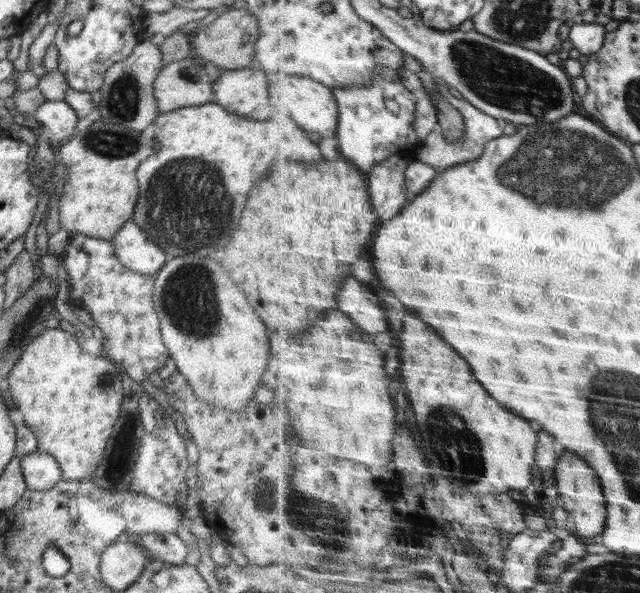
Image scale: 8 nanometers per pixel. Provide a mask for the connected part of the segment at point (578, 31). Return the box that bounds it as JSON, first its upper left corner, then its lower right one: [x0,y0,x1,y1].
[565,21,609,57]

